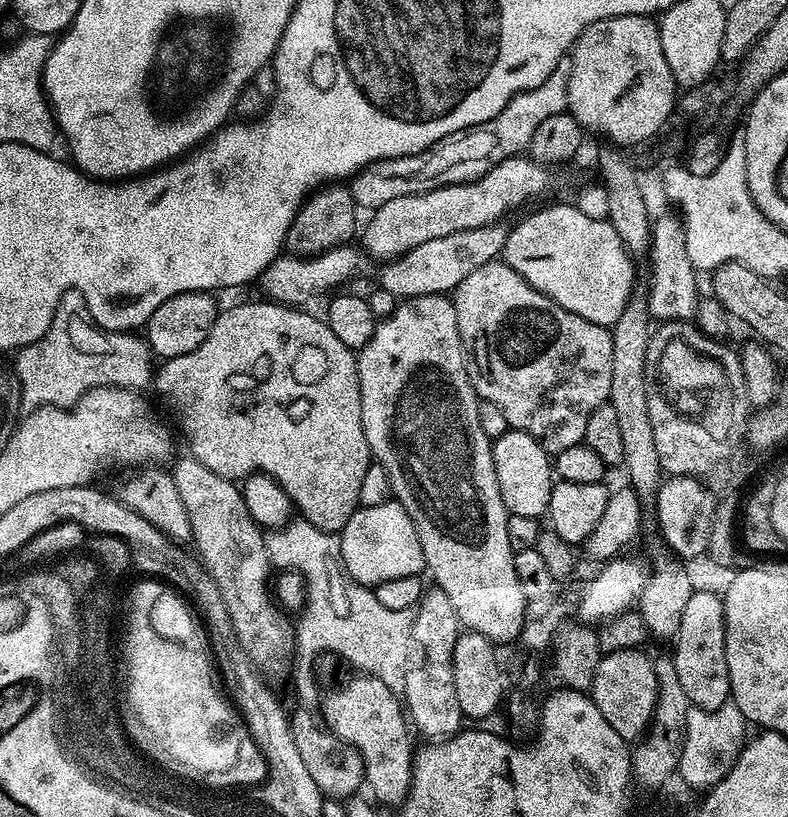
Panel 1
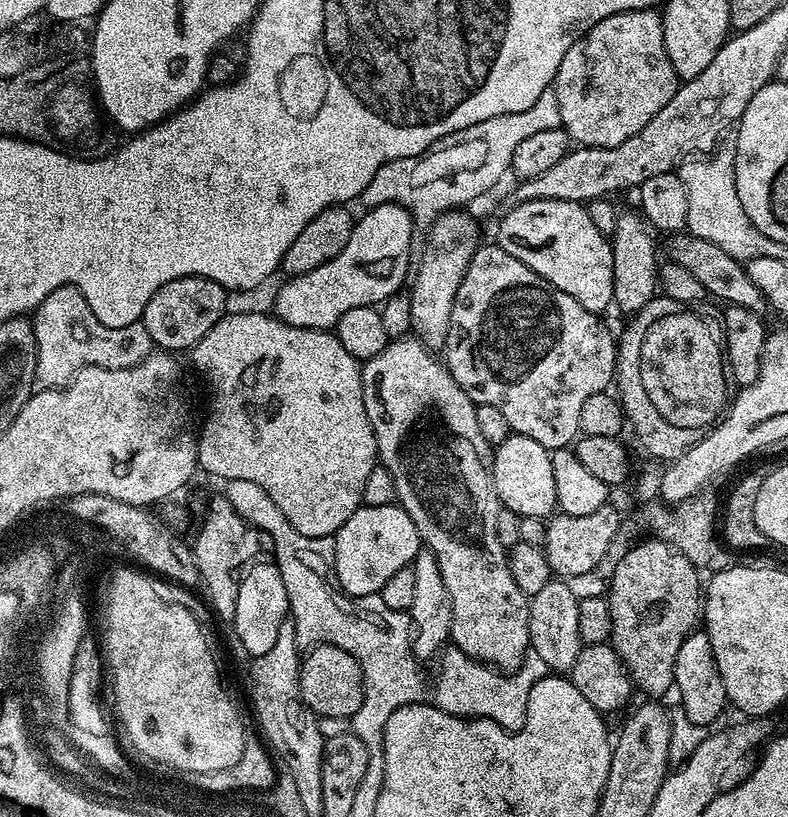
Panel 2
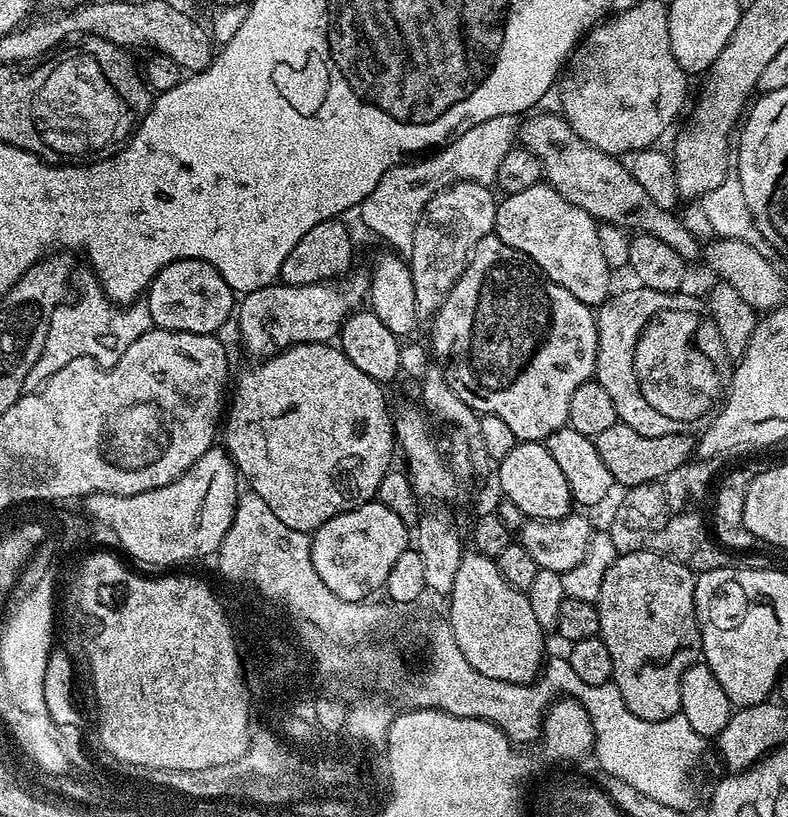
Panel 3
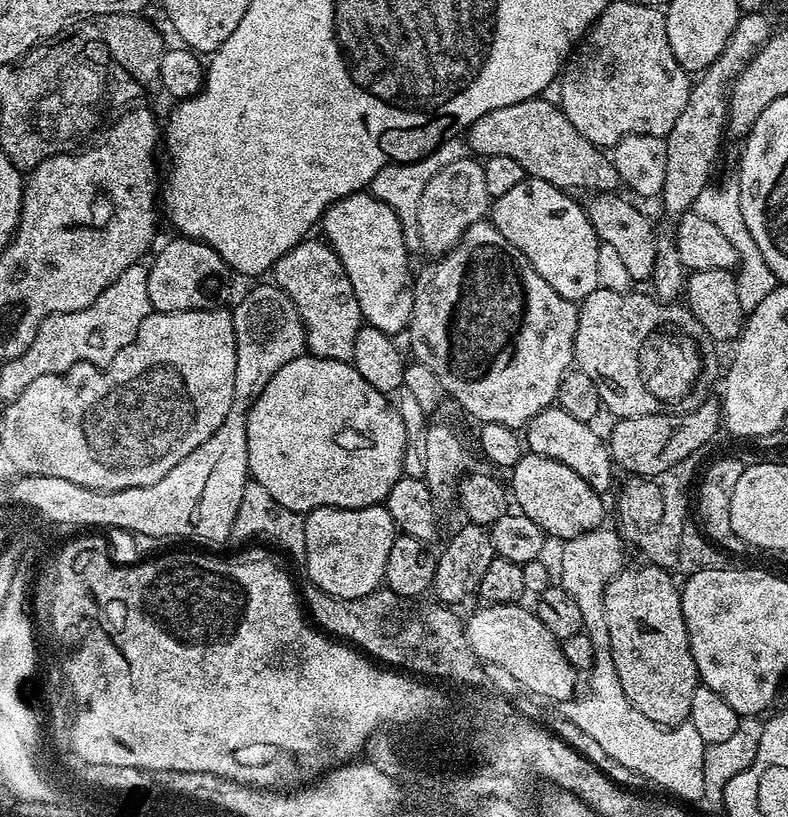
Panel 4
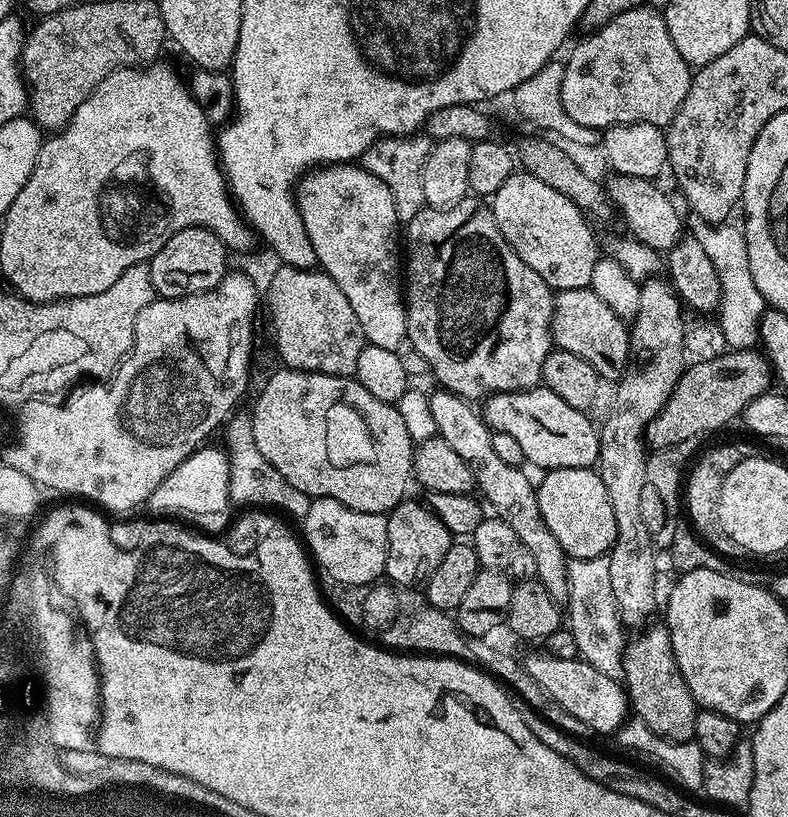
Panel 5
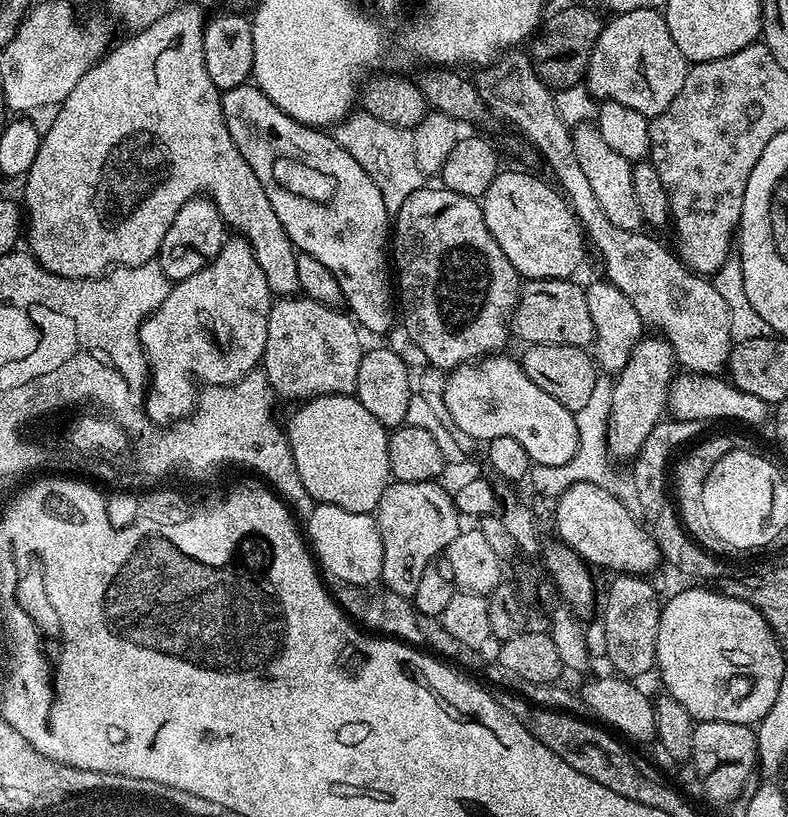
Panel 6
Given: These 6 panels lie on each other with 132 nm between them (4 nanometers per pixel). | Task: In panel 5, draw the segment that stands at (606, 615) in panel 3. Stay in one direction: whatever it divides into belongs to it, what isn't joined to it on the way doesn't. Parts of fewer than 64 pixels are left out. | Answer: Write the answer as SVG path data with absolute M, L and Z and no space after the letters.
M663 623L655 624L648 626L653 628L640 630L645 632L627 641L622 683L628 694L631 711L646 726L650 726L654 734L680 744L695 737L698 705L690 694L690 686L686 686L686 678L682 678L682 670L678 670L667 627Z

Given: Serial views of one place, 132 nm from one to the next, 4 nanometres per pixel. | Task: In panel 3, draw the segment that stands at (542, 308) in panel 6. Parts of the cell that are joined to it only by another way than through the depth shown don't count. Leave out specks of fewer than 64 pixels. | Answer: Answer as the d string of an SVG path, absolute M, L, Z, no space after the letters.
M643 286L628 288L625 292L609 295L596 312L596 325L598 326L598 358L596 359L595 380L610 393L614 402L617 421L630 430L638 430L638 434L650 438L662 438L662 434L682 434L684 426L676 426L662 418L662 414L655 412L644 394L638 390L638 380L634 380L634 366L638 356L638 336L646 328L644 320L660 310L662 306L706 306L705 301L696 294L679 292L659 292Z

